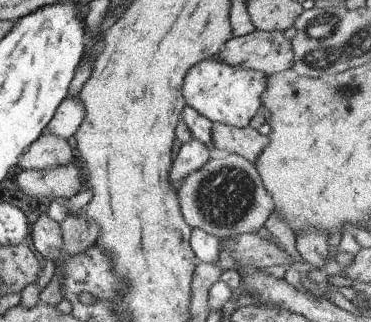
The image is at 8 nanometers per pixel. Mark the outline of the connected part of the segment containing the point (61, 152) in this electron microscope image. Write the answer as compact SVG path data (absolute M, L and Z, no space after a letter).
M53 133L41 134L25 151L20 155L18 165L23 170L49 169L49 167L61 167L72 163L73 152L67 139L57 137Z

